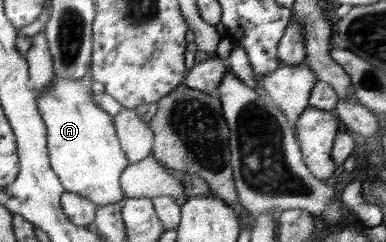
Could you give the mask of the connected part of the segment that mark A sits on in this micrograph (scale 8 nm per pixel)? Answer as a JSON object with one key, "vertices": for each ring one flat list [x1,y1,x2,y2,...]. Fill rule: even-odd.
{"vertices":[[90,69,79,80,56,76,47,94,38,96,37,93,36,105,46,126,50,166,64,190,106,207,122,203,127,198,122,176,130,160,127,152,120,149,113,116,95,102,92,89]]}

